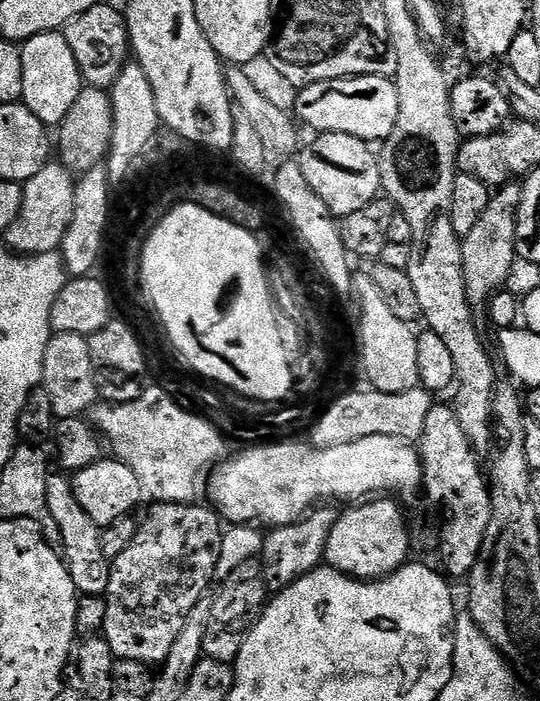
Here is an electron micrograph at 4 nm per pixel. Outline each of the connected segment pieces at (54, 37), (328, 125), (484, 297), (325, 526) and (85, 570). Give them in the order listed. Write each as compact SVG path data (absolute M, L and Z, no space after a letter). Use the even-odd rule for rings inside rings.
M63 31L43 32L23 41L20 57L22 66L18 70L18 88L20 84L20 92L24 95L21 96L22 103L30 110L34 110L34 114L38 114L42 123L49 126L60 125L66 118L66 114L70 114L70 106L74 106L74 98L78 98L82 87L82 77L78 70L78 62L74 62L74 50L70 50L70 42L66 42Z
M347 76L341 80L305 84L297 92L300 93L296 96L295 115L301 125L309 124L316 134L341 132L359 140L383 142L398 122L396 82L386 76Z
M519 183L505 184L493 195L492 201L486 206L482 218L474 225L470 234L462 237L462 266L464 267L464 281L466 294L473 309L480 310L491 301L492 297L505 287L512 267L518 264L516 255L516 215L520 209Z
M317 506L295 524L287 524L281 528L272 528L264 537L264 545L258 557L260 572L264 575L264 585L269 593L281 592L298 582L306 574L324 564L326 542L330 538L330 530L334 530L334 522L338 515L332 506Z
M49 475L46 482L46 506L48 507L47 515L52 516L57 530L60 531L61 545L59 544L59 547L62 549L64 565L68 568L70 578L81 597L103 597L108 591L112 565L106 558L106 554L102 554L101 529L94 522L94 518L86 514L78 498L74 498L71 479L67 475L59 475Z

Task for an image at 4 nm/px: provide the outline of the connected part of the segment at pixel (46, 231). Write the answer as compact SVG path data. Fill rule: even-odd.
M49 162L23 184L20 216L14 218L6 237L7 247L17 254L37 256L56 252L64 241L70 218L74 218L74 190L77 177L59 162Z

